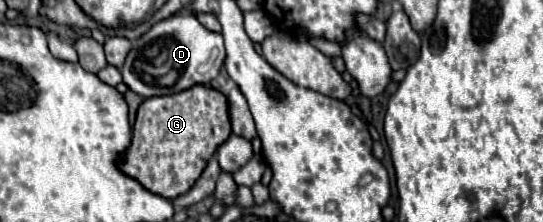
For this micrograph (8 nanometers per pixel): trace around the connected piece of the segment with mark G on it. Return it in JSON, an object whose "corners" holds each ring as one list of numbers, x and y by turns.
{"corners":[[209,86,147,98,137,110,131,146,117,158,117,166,149,192,175,200,195,184,215,148,223,144,229,134,227,98]]}

